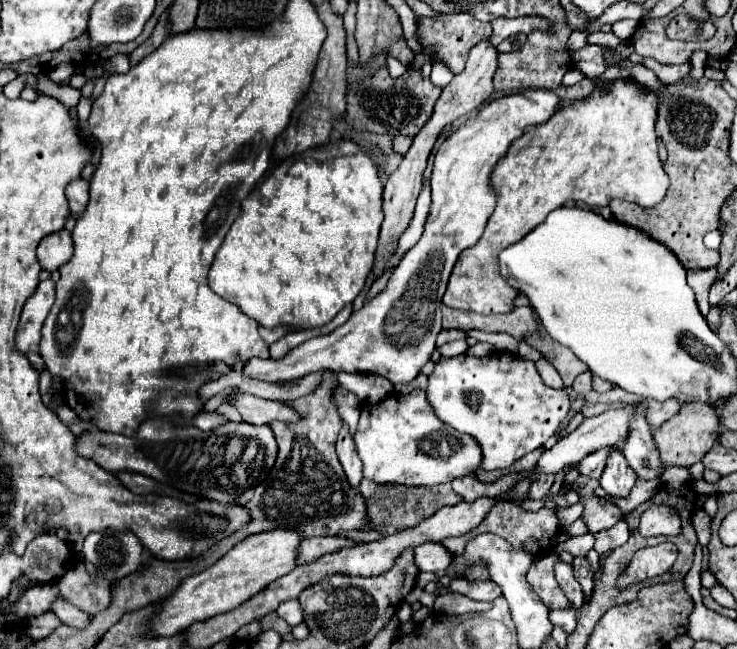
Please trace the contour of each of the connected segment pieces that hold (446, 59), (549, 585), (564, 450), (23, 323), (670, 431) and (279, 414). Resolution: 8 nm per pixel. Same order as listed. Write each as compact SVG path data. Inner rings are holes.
M450 13L450 15L440 15L438 21L432 19L418 19L418 31L420 31L420 39L422 43L434 51L438 55L438 59L452 69L452 73L458 73L464 69L464 63L468 59L468 51L478 45L480 41L488 39L492 35L492 25L490 23L482 23L478 19L474 19L468 13Z
M542 555L532 563L528 569L528 583L534 589L534 593L544 601L548 609L568 609L572 607L566 599L566 595L560 591L558 581L554 579L554 563L558 561L558 555Z
M628 405L628 407L622 407L622 409L608 409L604 411L600 417L592 417L592 419L584 419L582 425L570 433L568 437L560 439L552 449L546 449L544 455L540 457L538 465L532 469L532 473L538 469L538 471L544 471L544 473L562 473L562 469L566 465L576 465L578 461L584 459L584 455L590 455L592 451L596 449L602 449L602 447L622 447L626 437L628 437L628 421L630 417L638 413L638 415L644 415L644 409L636 409L634 405Z
M46 279L46 281L40 281L36 293L28 298L22 313L18 325L18 349L22 353L28 355L28 359L32 361L32 365L38 369L38 371L44 371L44 361L38 353L38 345L40 345L40 327L44 323L44 319L48 317L48 311L50 307L54 305L54 299L56 299L56 291L54 291L54 281L52 279Z
M696 401L684 403L672 419L668 419L664 425L660 425L660 429L654 431L654 443L658 447L662 467L674 467L674 465L690 467L698 463L718 439L718 427L720 427L720 419L716 415L716 407Z
M240 393L234 399L234 405L242 419L252 425L270 425L272 421L284 421L284 423L296 423L300 421L300 413L296 413L288 403L280 401L266 401L250 393Z

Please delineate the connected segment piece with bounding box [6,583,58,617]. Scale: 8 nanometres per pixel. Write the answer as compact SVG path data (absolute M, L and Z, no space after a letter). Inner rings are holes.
M44 583L44 585L34 585L24 595L18 599L18 603L12 609L6 609L6 613L18 613L20 617L28 615L42 615L48 611L48 601L58 595L56 583Z

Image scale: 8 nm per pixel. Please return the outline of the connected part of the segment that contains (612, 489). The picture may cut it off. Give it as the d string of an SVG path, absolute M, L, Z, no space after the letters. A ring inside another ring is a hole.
M610 449L604 473L600 477L600 487L608 495L626 497L634 483L636 483L636 473L624 459L624 453L620 449Z

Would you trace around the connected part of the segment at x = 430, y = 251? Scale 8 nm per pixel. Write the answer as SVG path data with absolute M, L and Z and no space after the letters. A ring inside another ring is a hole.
M526 89L516 95L498 97L494 101L488 101L480 113L474 119L468 119L464 125L460 125L456 131L450 133L450 137L438 147L434 169L432 169L432 207L424 225L424 233L420 241L402 257L400 265L394 269L386 289L378 293L372 301L366 301L362 309L354 311L350 319L336 327L332 333L314 337L298 345L296 349L288 351L282 359L250 359L248 365L244 365L244 375L252 379L262 381L290 381L298 379L306 373L314 371L332 371L332 373L374 373L382 375L392 383L408 383L412 381L424 363L430 359L430 355L436 349L436 335L442 329L442 295L448 285L448 277L452 273L452 267L458 259L458 255L466 249L478 243L478 239L484 233L484 227L496 207L496 193L488 183L488 177L494 169L494 165L500 161L500 157L506 155L510 143L518 137L522 137L526 127L542 125L546 123L560 107L560 97L554 91L548 89Z

